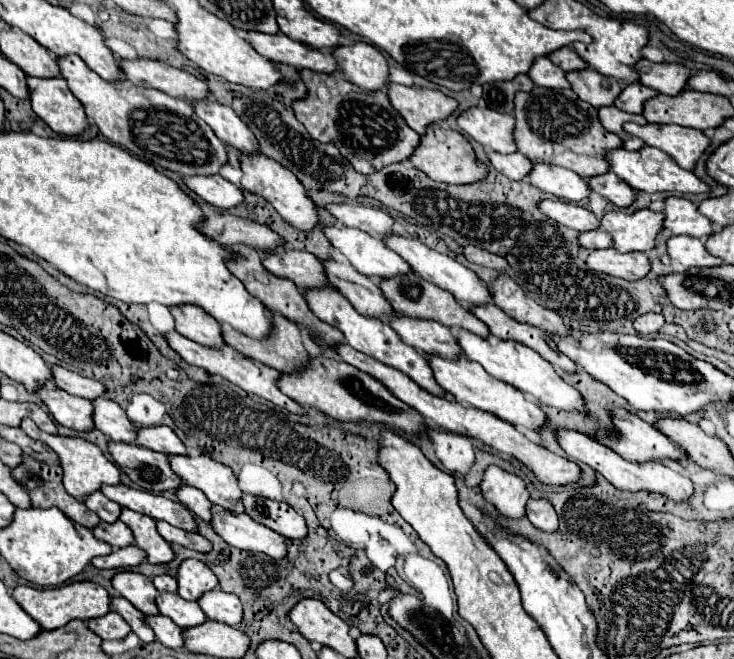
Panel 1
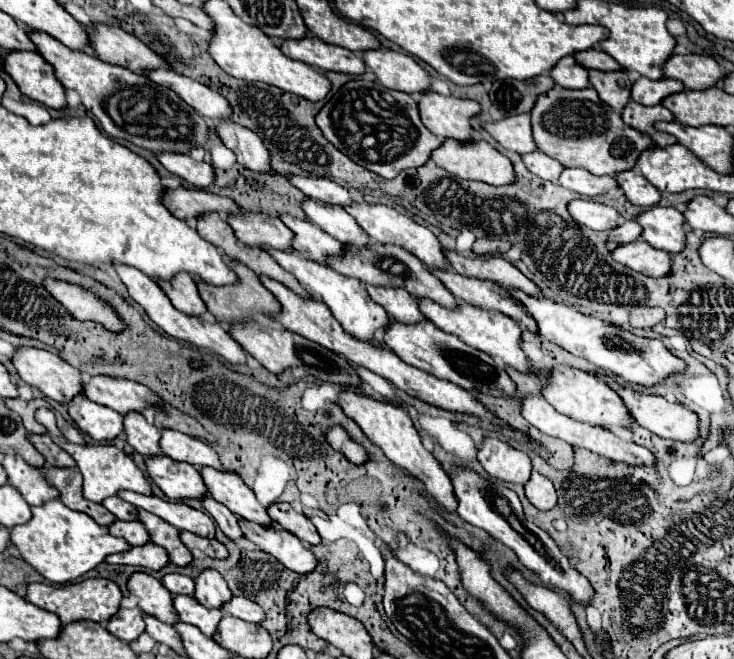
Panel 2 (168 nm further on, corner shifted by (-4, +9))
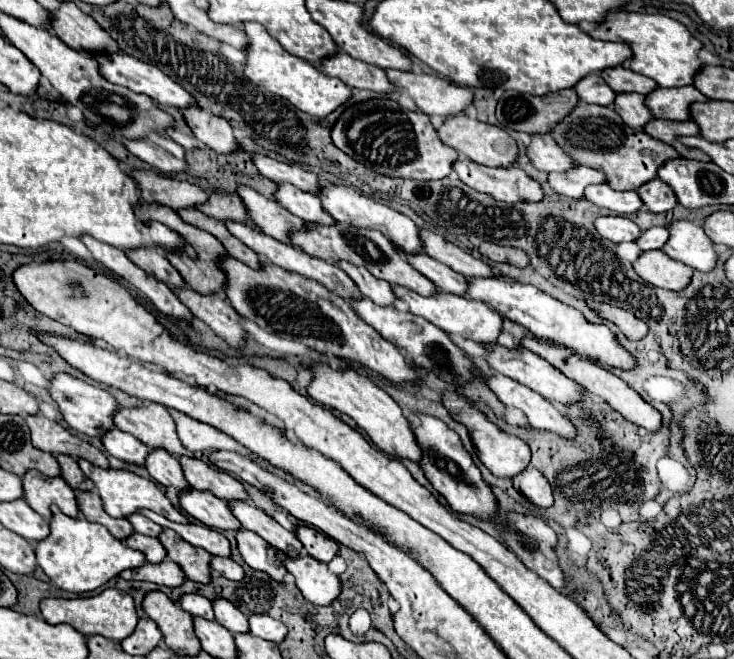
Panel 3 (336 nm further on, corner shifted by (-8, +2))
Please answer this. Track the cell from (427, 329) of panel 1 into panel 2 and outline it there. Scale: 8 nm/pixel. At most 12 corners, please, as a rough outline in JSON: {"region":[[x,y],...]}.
{"region":[[367,285],[375,303],[401,323],[425,319],[405,289]]}

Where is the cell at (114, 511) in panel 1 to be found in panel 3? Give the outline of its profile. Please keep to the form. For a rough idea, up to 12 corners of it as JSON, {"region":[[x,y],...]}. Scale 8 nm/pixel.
{"region":[[129,514],[133,530],[145,536],[159,536],[161,526],[141,514]]}

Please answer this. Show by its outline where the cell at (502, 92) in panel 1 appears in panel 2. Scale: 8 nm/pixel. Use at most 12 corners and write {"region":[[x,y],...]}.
{"region":[[505,79],[491,87],[493,105],[507,117],[529,113],[555,81]]}

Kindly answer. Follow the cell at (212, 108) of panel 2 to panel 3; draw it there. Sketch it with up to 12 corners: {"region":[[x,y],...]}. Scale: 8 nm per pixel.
{"region":[[97,54],[109,82],[159,104],[199,108],[183,86],[129,54]]}

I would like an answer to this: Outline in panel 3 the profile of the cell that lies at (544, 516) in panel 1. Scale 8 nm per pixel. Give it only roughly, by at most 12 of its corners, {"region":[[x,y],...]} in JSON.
{"region":[[535,468],[513,478],[537,508],[553,506],[551,486]]}

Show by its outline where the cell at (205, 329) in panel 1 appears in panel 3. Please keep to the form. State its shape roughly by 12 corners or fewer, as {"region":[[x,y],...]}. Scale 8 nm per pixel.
{"region":[[131,250],[127,256],[173,290],[185,280],[163,250]]}

